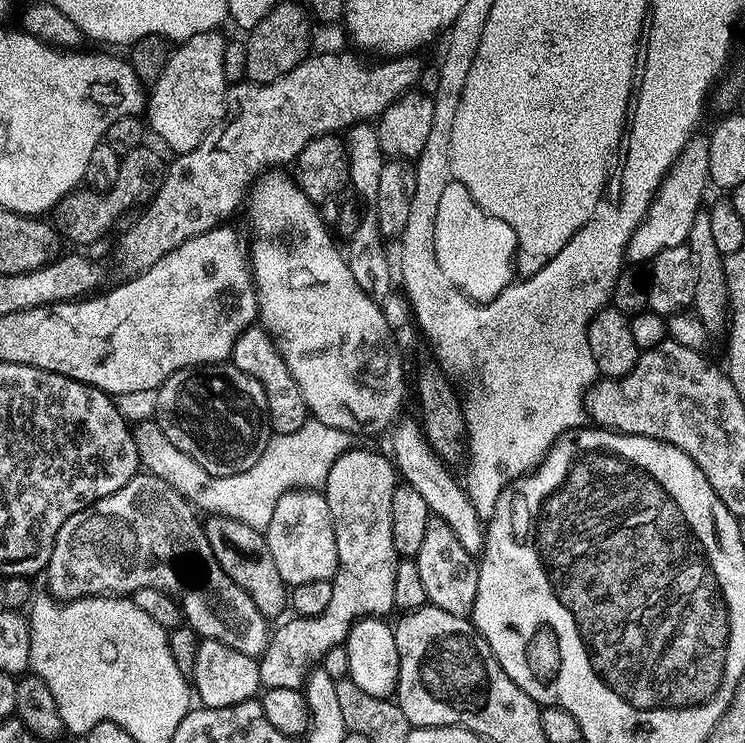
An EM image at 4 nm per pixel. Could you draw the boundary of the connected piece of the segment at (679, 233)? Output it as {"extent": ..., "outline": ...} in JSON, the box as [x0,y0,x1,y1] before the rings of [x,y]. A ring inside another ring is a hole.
{"extent":[627,138,710,265],"outline":[[[694,138],[689,141],[680,157],[676,159],[672,169],[665,176],[656,197],[645,216],[644,221],[634,230],[628,243],[627,259],[633,265],[647,265],[662,250],[670,246],[688,243],[690,226],[694,226],[694,218],[702,210],[700,204],[704,200],[704,191],[710,188],[708,175],[710,174],[710,150],[708,141],[704,138]]]}

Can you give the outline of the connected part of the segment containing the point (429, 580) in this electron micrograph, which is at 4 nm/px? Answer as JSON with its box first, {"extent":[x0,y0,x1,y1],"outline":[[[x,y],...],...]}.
{"extent":[414,515,480,617],"outline":[[[429,515],[426,535],[422,538],[422,546],[414,559],[426,590],[428,604],[438,610],[446,610],[446,614],[471,617],[474,598],[478,594],[480,569],[474,556],[463,548],[456,534],[442,518]]]}

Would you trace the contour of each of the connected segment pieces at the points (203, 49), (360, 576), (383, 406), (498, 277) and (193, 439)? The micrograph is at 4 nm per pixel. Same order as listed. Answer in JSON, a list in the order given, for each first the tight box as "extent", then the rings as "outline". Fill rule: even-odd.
[{"extent":[146,31,230,154],"outline":[[[219,31],[203,32],[177,43],[171,49],[158,82],[151,85],[146,100],[146,124],[151,135],[153,132],[172,154],[194,150],[204,135],[224,119],[226,93],[230,85],[226,74],[222,74],[226,40],[220,35]]]},{"extent":[259,447,398,689],"outline":[[[349,447],[341,454],[334,466],[330,466],[322,491],[330,506],[330,518],[334,522],[334,538],[338,546],[338,570],[332,581],[334,595],[326,610],[314,618],[285,619],[280,629],[273,631],[270,636],[268,649],[259,659],[260,683],[264,688],[298,688],[303,689],[310,667],[319,662],[334,646],[347,641],[350,630],[358,620],[366,616],[377,618],[387,617],[388,611],[396,608],[394,602],[394,574],[396,573],[397,554],[394,550],[394,533],[390,509],[394,503],[394,490],[398,483],[397,468],[387,455],[371,452],[368,448]]]},{"extent":[250,174,408,436],"outline":[[[270,174],[251,189],[250,204],[252,200],[252,236],[250,235],[250,259],[252,261],[252,278],[256,281],[256,307],[258,309],[258,320],[264,329],[272,335],[272,341],[276,343],[276,348],[282,354],[294,382],[298,382],[298,390],[302,390],[302,398],[306,398],[306,406],[309,413],[321,424],[328,428],[337,428],[345,434],[352,432],[356,436],[372,436],[375,432],[384,432],[397,423],[396,419],[400,416],[400,411],[404,408],[404,399],[408,396],[408,376],[404,373],[404,364],[400,361],[402,349],[396,343],[393,330],[387,325],[379,303],[354,282],[354,274],[350,274],[350,266],[345,253],[336,249],[337,241],[332,239],[329,229],[320,216],[317,205],[312,203],[310,198],[302,194],[295,181],[284,174]]]},{"extent":[434,181,517,304],"outline":[[[449,181],[438,201],[434,220],[434,252],[442,274],[470,300],[488,304],[514,278],[517,235],[500,218],[482,211],[466,186]]]},{"extent":[155,362,274,476],"outline":[[[231,362],[218,364],[202,364],[198,368],[183,368],[178,370],[166,382],[160,385],[155,393],[156,425],[166,434],[166,438],[182,454],[190,454],[202,470],[212,476],[233,476],[242,474],[262,458],[262,450],[266,450],[274,433],[270,426],[268,407],[266,406],[266,390],[262,390],[262,382],[250,378],[242,370],[238,370]]]}]

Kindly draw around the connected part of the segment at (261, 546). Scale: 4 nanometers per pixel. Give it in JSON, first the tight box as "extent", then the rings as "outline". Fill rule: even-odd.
{"extent":[203,514,290,617],"outline":[[[208,514],[203,517],[206,542],[210,542],[210,550],[214,550],[214,558],[224,573],[246,594],[250,594],[250,602],[258,606],[263,616],[283,617],[290,604],[290,592],[286,587],[282,574],[278,574],[278,566],[274,566],[274,558],[270,555],[267,535],[254,526],[246,526],[246,522],[238,522],[238,518]]]}

